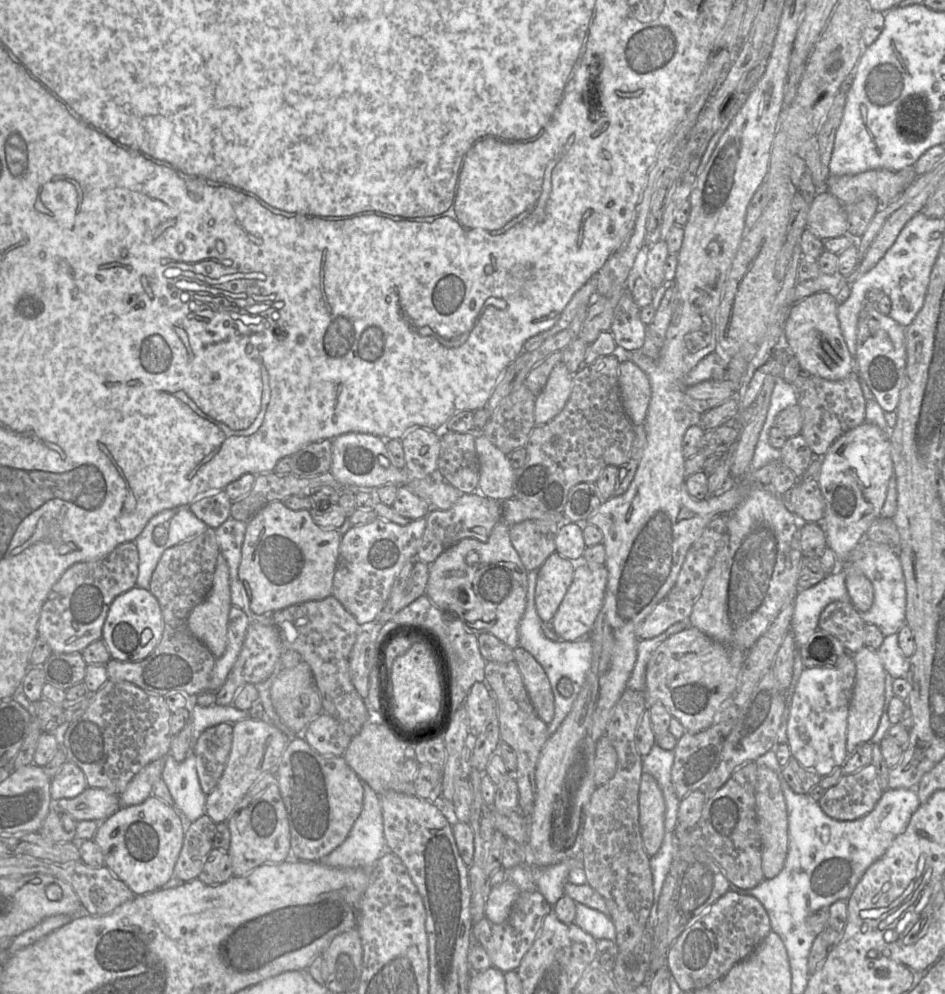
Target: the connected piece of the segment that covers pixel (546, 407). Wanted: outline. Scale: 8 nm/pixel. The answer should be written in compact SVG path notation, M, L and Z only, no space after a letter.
M562 361L552 369L545 387L535 399L536 426L547 424L563 410L571 395L573 375Z

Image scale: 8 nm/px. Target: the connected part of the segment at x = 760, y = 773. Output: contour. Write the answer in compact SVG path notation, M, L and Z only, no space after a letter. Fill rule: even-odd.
M757 766L755 811L762 841L762 870L766 879L772 879L781 872L787 857L788 813L779 776L765 766Z

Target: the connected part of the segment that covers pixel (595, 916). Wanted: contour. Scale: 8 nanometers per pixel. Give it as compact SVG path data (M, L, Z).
M576 903L574 923L596 940L607 939L615 941L616 939L616 930L611 918L584 904Z

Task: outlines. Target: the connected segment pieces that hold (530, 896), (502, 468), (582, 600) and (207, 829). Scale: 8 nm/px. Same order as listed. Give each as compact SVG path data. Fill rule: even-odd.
M520 891L507 920L501 924L494 924L486 917L474 923L472 937L475 943L480 944L487 952L492 967L506 973L516 971L522 958L536 939L544 917L553 911L553 906L538 891Z
M476 434L476 451L480 462L478 491L494 499L513 498L514 469L509 457L483 434Z
M581 564L574 576L555 616L550 622L554 632L563 641L576 641L588 637L603 606L608 571L604 564Z
M206 814L186 824L184 843L174 868L174 877L181 882L197 879L205 860L214 848L217 824Z

